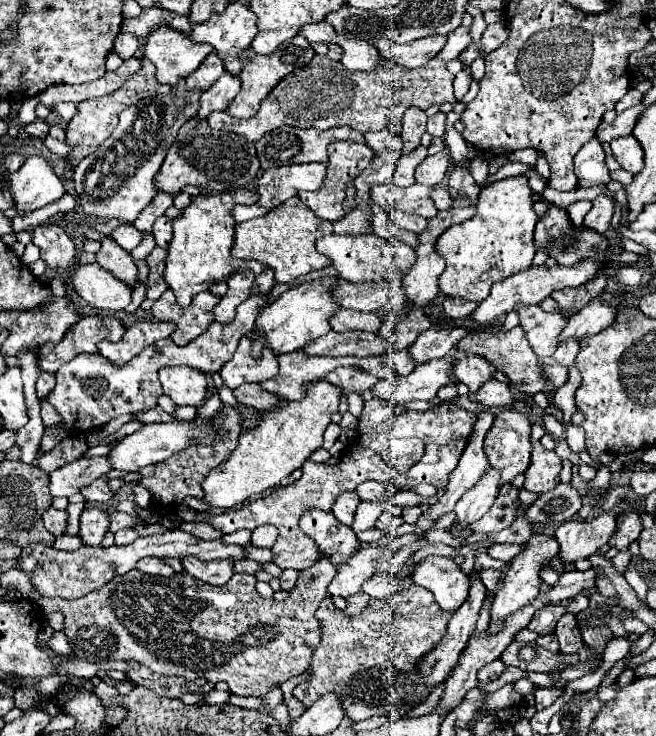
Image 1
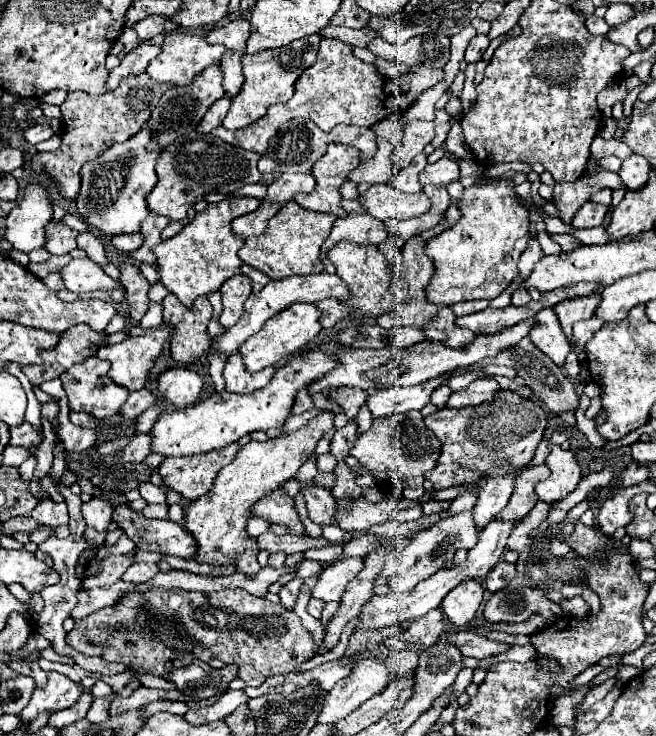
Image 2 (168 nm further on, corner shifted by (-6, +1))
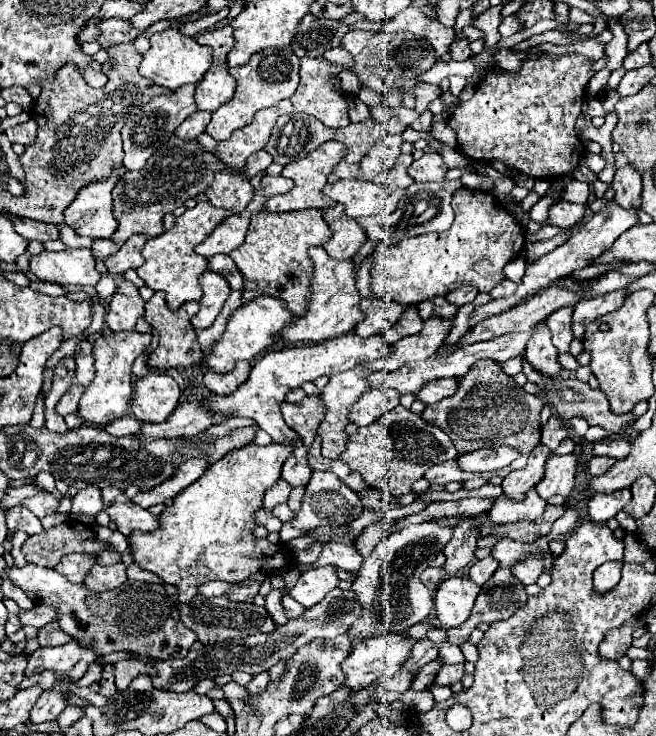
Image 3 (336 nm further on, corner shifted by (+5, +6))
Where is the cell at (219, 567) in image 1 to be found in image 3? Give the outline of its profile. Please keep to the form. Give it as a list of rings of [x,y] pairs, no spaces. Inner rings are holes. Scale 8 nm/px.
[[[105,487],[103,489],[103,505],[109,513],[111,521],[117,523],[117,529],[129,537],[133,529],[139,531],[153,531],[157,529],[157,517],[149,513],[147,509],[135,505],[121,489],[117,487]]]

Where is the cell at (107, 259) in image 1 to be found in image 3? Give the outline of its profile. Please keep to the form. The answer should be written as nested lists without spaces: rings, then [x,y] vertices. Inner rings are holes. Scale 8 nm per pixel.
[[[123,281],[111,297],[109,311],[105,315],[107,327],[113,333],[133,331],[137,319],[143,315],[143,305],[145,301],[139,297],[137,287],[133,287],[129,281]]]

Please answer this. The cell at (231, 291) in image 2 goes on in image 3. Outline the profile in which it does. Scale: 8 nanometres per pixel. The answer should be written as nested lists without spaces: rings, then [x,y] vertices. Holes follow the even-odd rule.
[[[205,271],[201,275],[199,285],[203,289],[203,299],[199,301],[197,315],[191,317],[191,325],[193,325],[193,329],[207,329],[219,315],[225,299],[231,293],[231,287],[221,275],[211,273],[211,271]]]

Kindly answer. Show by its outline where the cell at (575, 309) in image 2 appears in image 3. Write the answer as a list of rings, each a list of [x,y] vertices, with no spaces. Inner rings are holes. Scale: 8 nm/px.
[[[563,307],[561,311],[555,311],[553,315],[549,315],[549,319],[545,321],[549,331],[551,331],[553,345],[557,347],[559,353],[567,353],[569,351],[569,343],[573,339],[571,315],[573,315],[573,309],[571,307]]]

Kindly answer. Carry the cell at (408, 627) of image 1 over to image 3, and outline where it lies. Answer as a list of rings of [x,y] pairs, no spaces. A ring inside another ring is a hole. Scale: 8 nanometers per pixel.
[[[285,595],[283,599],[281,599],[281,603],[283,603],[283,609],[285,609],[285,615],[289,617],[289,619],[295,619],[295,617],[299,617],[303,611],[305,611],[305,607],[301,607],[295,599],[291,599],[289,595]]]

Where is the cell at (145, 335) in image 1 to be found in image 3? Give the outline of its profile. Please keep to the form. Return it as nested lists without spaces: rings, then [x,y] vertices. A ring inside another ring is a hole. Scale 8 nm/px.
[[[137,331],[109,333],[109,335],[101,335],[95,341],[95,379],[91,381],[87,391],[81,395],[79,411],[77,411],[77,415],[83,421],[105,427],[127,413],[129,399],[133,397],[131,365],[149,347],[149,343],[151,343],[151,335],[141,335]]]

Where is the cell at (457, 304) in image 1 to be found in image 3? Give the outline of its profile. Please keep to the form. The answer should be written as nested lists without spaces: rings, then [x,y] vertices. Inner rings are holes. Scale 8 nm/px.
[[[457,287],[457,291],[449,291],[447,301],[453,303],[453,305],[457,305],[457,307],[461,307],[465,303],[473,303],[473,299],[475,299],[477,293],[479,291],[475,287]]]

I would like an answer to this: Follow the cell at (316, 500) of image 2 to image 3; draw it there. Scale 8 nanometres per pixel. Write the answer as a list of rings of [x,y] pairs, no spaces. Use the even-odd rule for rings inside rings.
[[[345,333],[341,337],[333,337],[325,343],[315,343],[315,345],[303,345],[303,347],[285,347],[279,351],[271,351],[265,357],[261,357],[253,369],[249,379],[233,393],[227,397],[221,395],[209,395],[209,399],[205,399],[209,405],[207,409],[213,413],[223,413],[227,417],[249,417],[253,419],[265,433],[271,435],[273,443],[285,443],[289,447],[293,447],[291,457],[285,461],[283,465],[283,479],[287,479],[287,483],[291,487],[297,485],[307,485],[309,477],[311,477],[311,469],[307,465],[307,447],[303,445],[303,439],[291,431],[283,417],[281,417],[281,403],[285,401],[285,395],[295,389],[301,387],[305,381],[315,381],[317,377],[331,377],[335,373],[353,369],[355,365],[367,363],[367,361],[375,361],[375,359],[383,359],[387,357],[391,351],[391,345],[385,343],[385,339],[381,335],[373,335],[373,337],[359,337],[357,333]]]

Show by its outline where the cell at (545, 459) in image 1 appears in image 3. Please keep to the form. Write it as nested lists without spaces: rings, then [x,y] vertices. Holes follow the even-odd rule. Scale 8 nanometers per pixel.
[[[551,455],[547,463],[547,473],[541,483],[537,483],[537,493],[543,499],[549,499],[553,495],[567,497],[575,485],[575,473],[577,473],[577,455]]]

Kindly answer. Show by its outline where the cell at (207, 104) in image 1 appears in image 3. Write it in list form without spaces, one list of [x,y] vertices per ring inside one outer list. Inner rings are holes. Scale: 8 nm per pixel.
[[[197,111],[197,113],[193,113],[191,117],[187,117],[187,119],[177,127],[175,135],[177,135],[179,139],[183,139],[183,141],[193,141],[193,139],[197,139],[197,137],[207,129],[209,121],[211,121],[211,113],[209,113],[209,111]]]

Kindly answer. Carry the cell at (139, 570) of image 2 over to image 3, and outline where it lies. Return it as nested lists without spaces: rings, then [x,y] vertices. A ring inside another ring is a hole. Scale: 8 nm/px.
[[[115,563],[115,565],[93,565],[89,575],[85,575],[85,585],[93,591],[113,591],[119,585],[127,581],[125,577],[125,565]]]

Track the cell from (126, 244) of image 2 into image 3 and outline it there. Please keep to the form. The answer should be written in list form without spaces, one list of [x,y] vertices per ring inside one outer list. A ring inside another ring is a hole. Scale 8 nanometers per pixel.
[[[95,239],[93,245],[91,245],[91,251],[93,251],[95,261],[103,261],[103,259],[111,257],[117,249],[119,249],[119,245],[113,243],[111,239]]]

